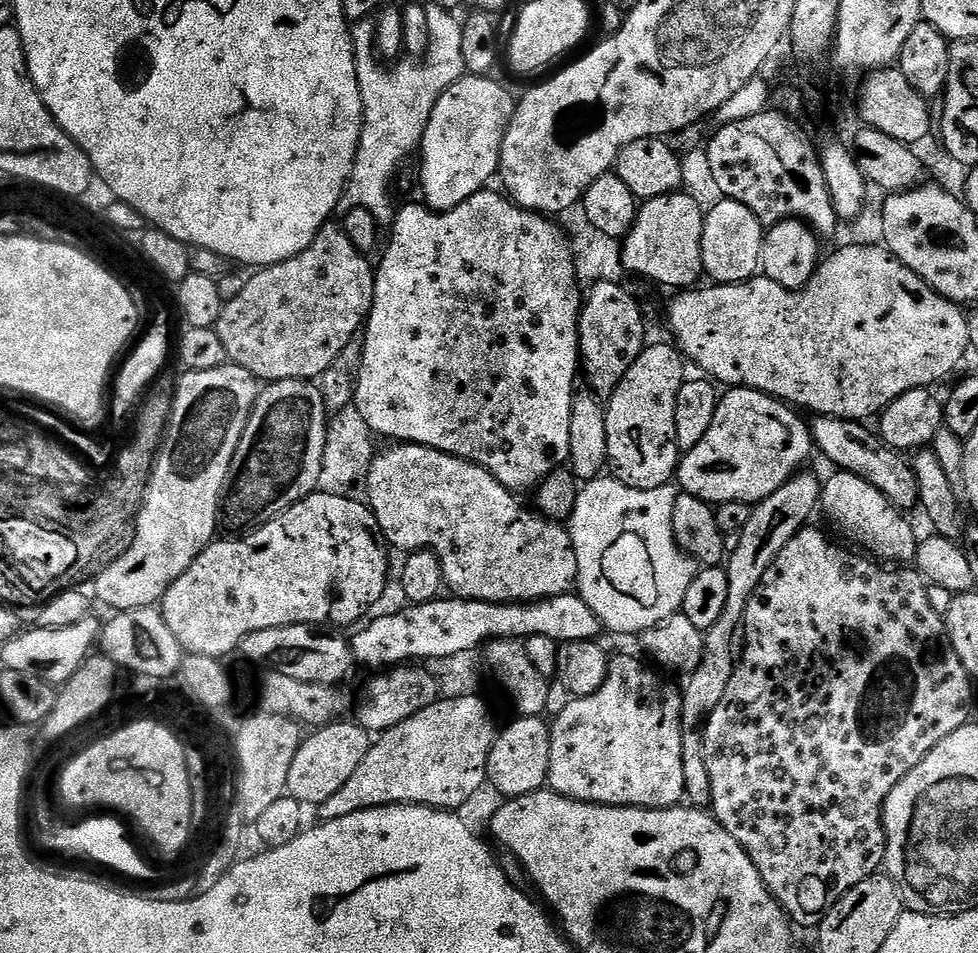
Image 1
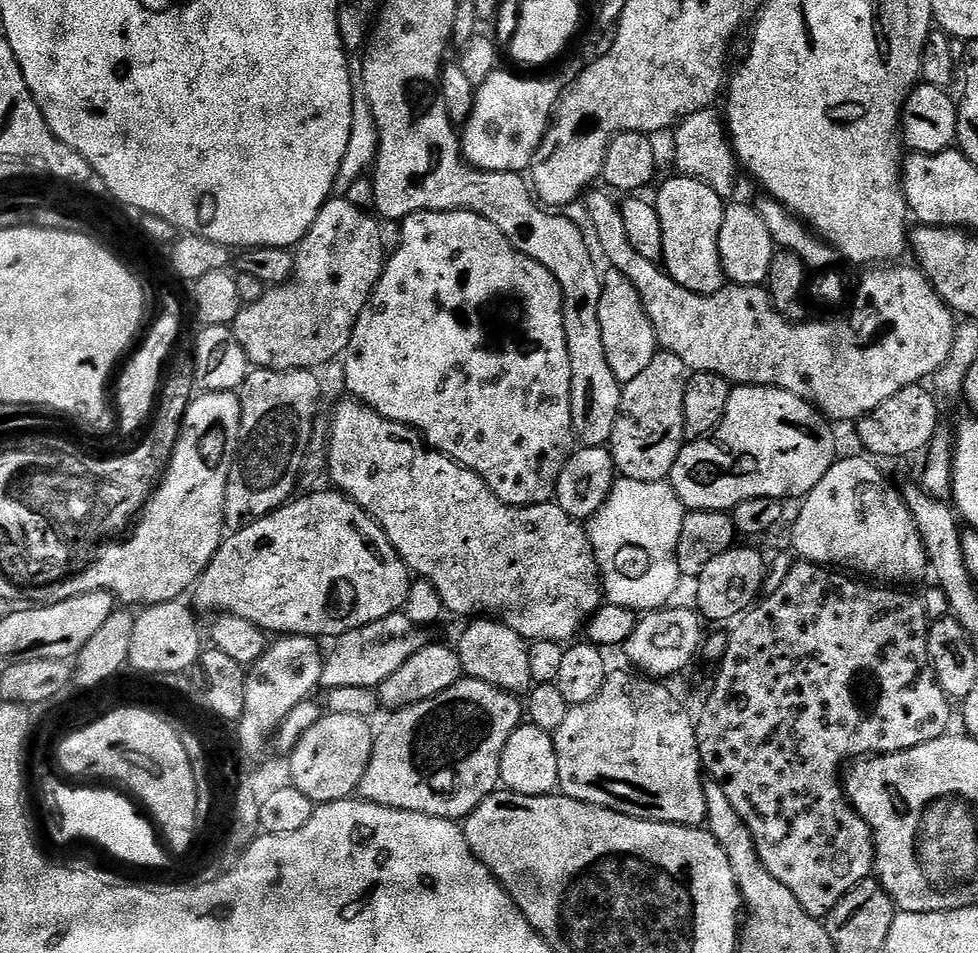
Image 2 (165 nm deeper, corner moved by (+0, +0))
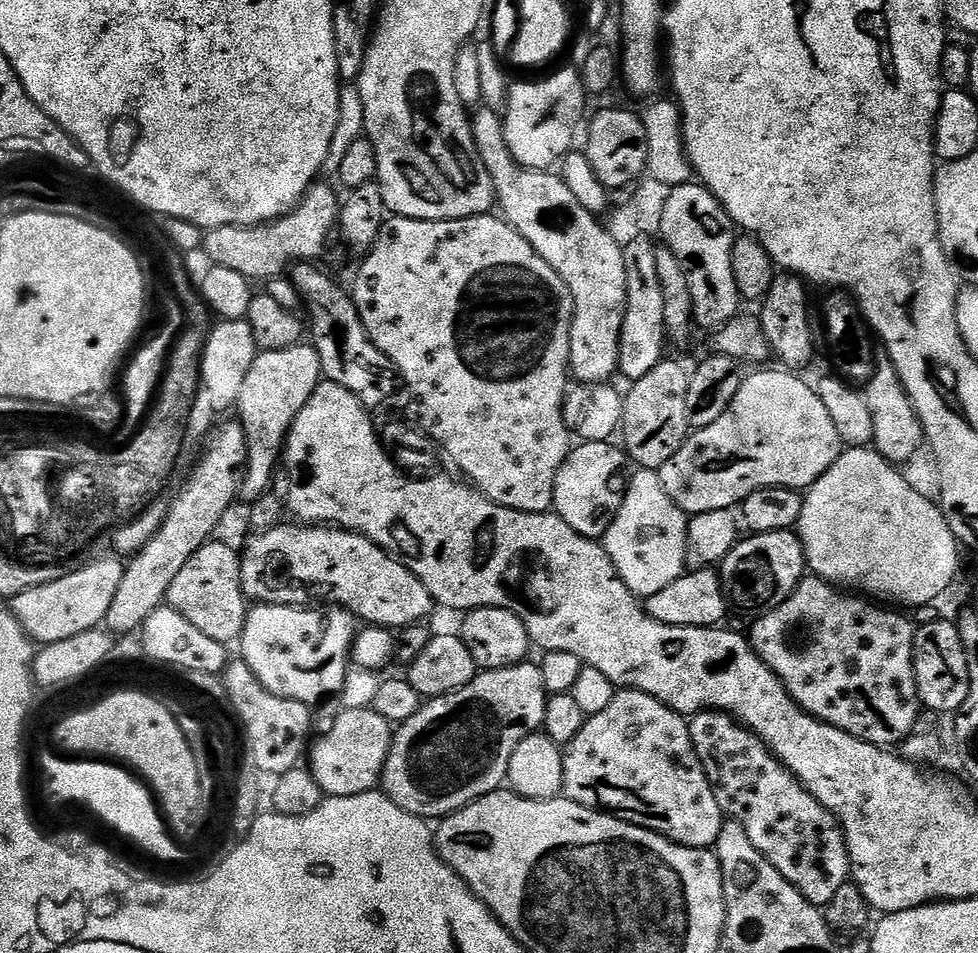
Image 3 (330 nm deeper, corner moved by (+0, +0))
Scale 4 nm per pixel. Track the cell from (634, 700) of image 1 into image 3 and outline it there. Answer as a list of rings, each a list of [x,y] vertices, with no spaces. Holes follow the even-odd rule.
[[[635,690],[617,691],[616,697],[612,699],[610,706],[606,706],[606,710],[602,710],[602,714],[594,714],[585,719],[584,725],[578,730],[577,736],[566,745],[563,753],[563,795],[567,799],[578,802],[587,808],[593,808],[596,812],[606,812],[610,816],[616,816],[627,824],[633,824],[651,832],[659,832],[661,836],[665,836],[665,838],[671,840],[674,844],[681,844],[687,848],[707,849],[711,849],[715,845],[718,834],[726,822],[724,811],[718,806],[718,798],[714,798],[714,790],[710,786],[710,782],[702,770],[702,762],[694,750],[694,742],[690,738],[690,730],[688,729],[688,720],[681,716],[679,712],[675,712],[674,709],[666,707],[662,702],[658,702],[658,698]]]

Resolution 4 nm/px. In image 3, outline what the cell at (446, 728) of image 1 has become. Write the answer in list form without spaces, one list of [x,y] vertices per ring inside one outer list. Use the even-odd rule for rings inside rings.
[[[536,662],[484,670],[456,692],[431,697],[421,703],[411,718],[395,729],[384,763],[384,795],[389,796],[402,810],[415,816],[443,818],[497,791],[507,781],[510,758],[514,750],[518,750],[518,742],[543,729],[548,700],[548,691],[542,682],[542,670]]]

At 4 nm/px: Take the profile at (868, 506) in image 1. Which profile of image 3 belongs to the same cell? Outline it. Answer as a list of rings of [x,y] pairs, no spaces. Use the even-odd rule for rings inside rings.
[[[849,447],[847,450],[841,451],[840,456],[834,462],[834,466],[830,466],[830,470],[826,470],[826,474],[822,474],[822,478],[814,481],[812,487],[803,493],[803,497],[804,505],[802,506],[802,514],[800,515],[800,523],[798,525],[800,545],[804,547],[804,559],[807,567],[811,571],[813,568],[816,571],[813,573],[819,579],[825,580],[826,583],[839,586],[844,590],[851,590],[856,594],[863,594],[873,601],[883,602],[888,606],[899,606],[904,610],[915,610],[924,607],[925,604],[936,604],[939,601],[939,596],[955,582],[956,571],[960,568],[960,552],[962,553],[962,548],[955,534],[950,530],[939,503],[928,501],[918,494],[914,487],[907,482],[903,471],[886,458],[879,456],[871,447]]]

